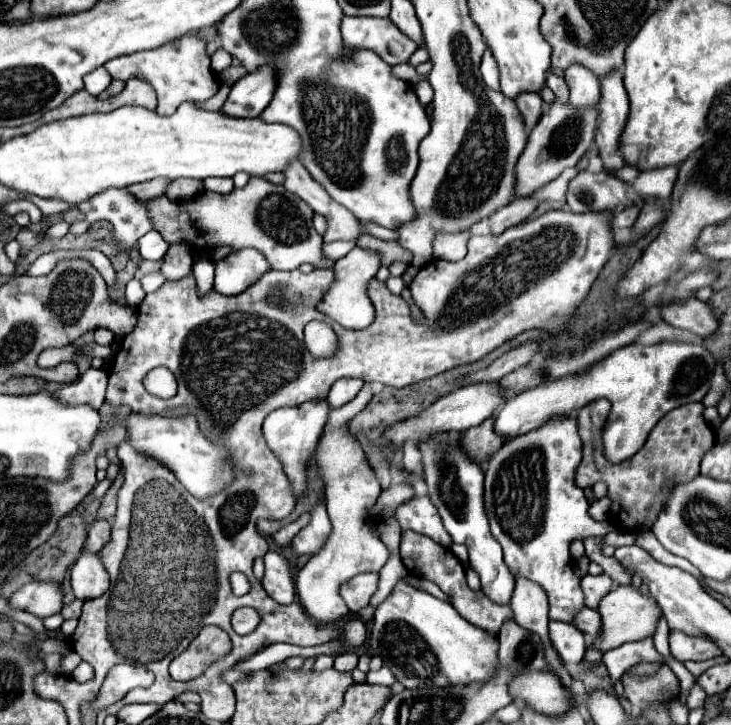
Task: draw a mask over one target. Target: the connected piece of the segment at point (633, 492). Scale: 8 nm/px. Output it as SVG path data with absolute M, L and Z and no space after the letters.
M596 399L584 405L582 409L578 409L578 427L584 443L584 459L576 473L578 487L586 489L598 481L604 481L608 485L606 497L610 499L610 521L616 523L616 527L626 531L652 527L658 513L664 509L672 489L676 485L692 481L700 473L700 459L714 445L714 431L710 429L710 425L706 425L702 411L702 403L690 403L668 411L650 431L644 449L632 459L614 465L602 455L602 427L610 413L610 401Z

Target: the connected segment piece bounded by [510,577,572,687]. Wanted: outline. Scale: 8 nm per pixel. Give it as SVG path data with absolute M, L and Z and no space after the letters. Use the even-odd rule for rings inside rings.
M516 577L516 589L510 601L512 613L514 613L514 621L518 621L518 625L534 631L540 635L544 649L546 649L546 659L548 659L548 669L560 675L560 681L570 687L572 677L562 669L562 661L556 655L556 651L550 645L548 639L548 597L546 591L538 585L532 583L530 579L524 577Z

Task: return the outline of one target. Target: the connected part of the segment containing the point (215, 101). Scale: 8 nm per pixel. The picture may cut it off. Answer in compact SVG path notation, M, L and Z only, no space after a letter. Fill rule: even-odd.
M222 83L220 91L218 91L210 101L198 103L198 105L200 105L200 107L204 107L204 109L210 109L210 111L218 111L218 109L224 105L224 101L226 101L226 97L228 97L230 89L232 89L232 85L230 85L230 83Z

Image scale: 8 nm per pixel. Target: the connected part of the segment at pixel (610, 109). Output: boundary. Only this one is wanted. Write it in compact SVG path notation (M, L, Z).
M618 69L610 71L606 77L600 79L600 89L600 125L596 129L598 153L606 169L618 169L624 165L624 159L618 153L618 141L628 117L628 95L622 83L622 73Z

